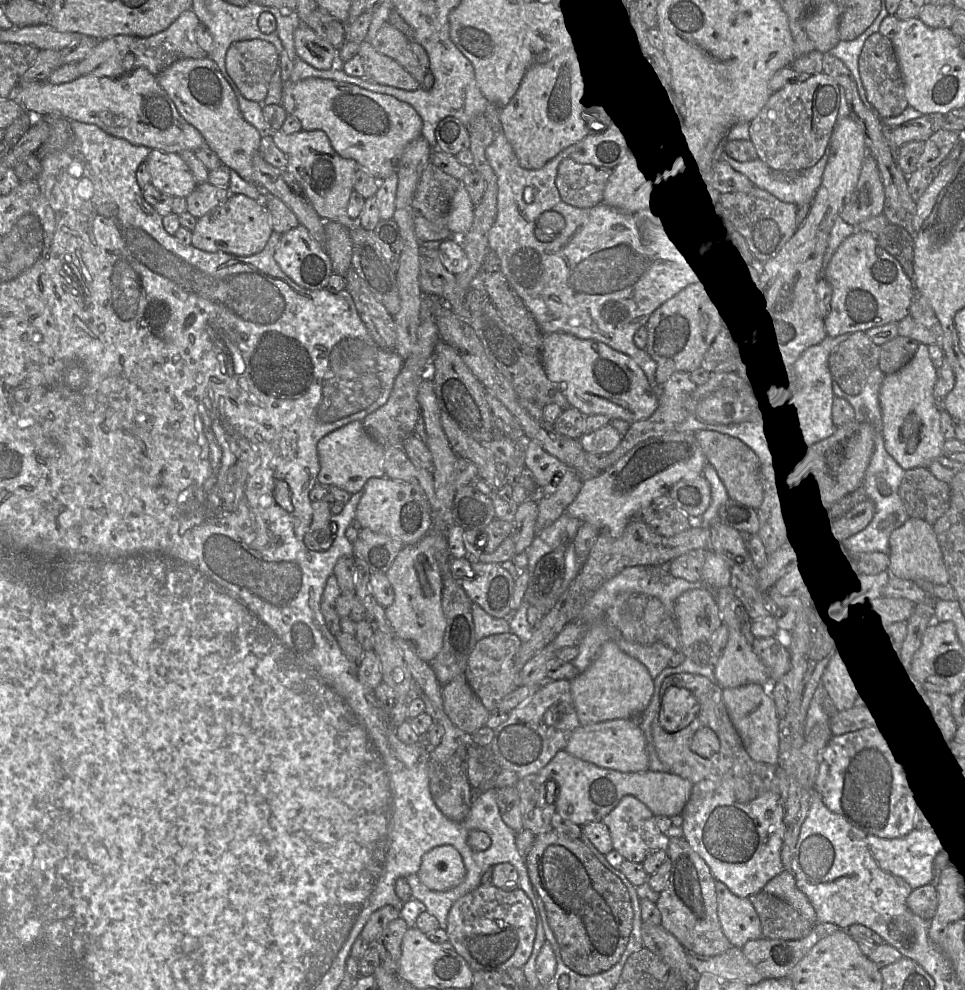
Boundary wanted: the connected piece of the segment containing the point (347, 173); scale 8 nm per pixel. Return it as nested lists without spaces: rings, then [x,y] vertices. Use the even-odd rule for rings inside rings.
[[[280,129],[272,136],[276,146],[286,155],[286,170],[293,175],[305,192],[318,215],[325,221],[336,221],[348,229],[361,227],[359,220],[351,218],[347,212],[348,201],[354,191],[354,175],[358,163],[340,156],[332,147],[323,130],[300,130],[287,134]]]

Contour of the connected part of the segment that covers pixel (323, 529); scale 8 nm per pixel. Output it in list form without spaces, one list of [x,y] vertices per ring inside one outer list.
[[[323,500],[312,502],[312,522],[304,537],[304,542],[310,550],[326,551],[334,542],[336,525],[331,522],[330,506]]]

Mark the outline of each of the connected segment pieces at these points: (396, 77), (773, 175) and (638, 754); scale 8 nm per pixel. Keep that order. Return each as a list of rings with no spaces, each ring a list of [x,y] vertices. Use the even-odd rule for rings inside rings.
[[[368,41],[360,43],[366,78],[378,84],[412,91],[421,88],[418,82],[400,63],[374,49]]]
[[[827,149],[823,157],[812,167],[801,172],[781,172],[770,169],[759,159],[752,159],[745,162],[738,162],[722,153],[716,160],[721,163],[723,169],[733,169],[747,177],[755,186],[769,192],[782,202],[793,203],[796,205],[810,204],[814,195],[821,184],[821,177],[827,161]]]
[[[635,718],[607,720],[587,725],[580,724],[570,735],[565,750],[581,760],[602,768],[619,772],[649,770],[645,737]]]

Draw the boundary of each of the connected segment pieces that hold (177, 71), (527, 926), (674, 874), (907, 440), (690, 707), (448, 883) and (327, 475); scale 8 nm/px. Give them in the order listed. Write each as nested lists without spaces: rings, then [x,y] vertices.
[[[207,57],[181,59],[156,77],[179,114],[200,132],[205,144],[217,154],[222,165],[253,183],[253,158],[260,152],[261,136],[257,129],[243,118],[236,97],[215,62]]]
[[[480,884],[459,898],[450,908],[445,928],[448,941],[468,963],[472,971],[506,972],[508,968],[522,968],[531,956],[536,936],[537,920],[532,901],[520,888],[503,890],[493,884]]]
[[[671,836],[667,838],[665,847],[667,857],[671,861],[671,871],[665,889],[659,892],[656,906],[661,913],[661,926],[670,932],[684,947],[702,956],[717,956],[734,947],[723,933],[717,913],[716,879],[705,861],[691,848],[685,837]]]
[[[919,344],[914,357],[899,371],[885,375],[879,391],[879,402],[882,412],[881,434],[884,446],[889,455],[905,471],[914,468],[927,468],[931,462],[942,456],[943,444],[946,441],[940,430],[940,411],[933,401],[933,390],[937,381],[937,371],[930,359],[928,346]]]
[[[670,686],[661,697],[660,724],[667,732],[680,731],[695,719],[699,710],[699,703],[689,690]]]
[[[441,845],[424,854],[417,874],[421,883],[429,890],[446,891],[464,880],[466,868],[455,847]]]
[[[353,421],[324,436],[317,444],[320,471],[317,482],[326,487],[339,486],[354,494],[364,489],[372,477],[386,476],[385,447],[374,441],[364,430],[361,421]]]

